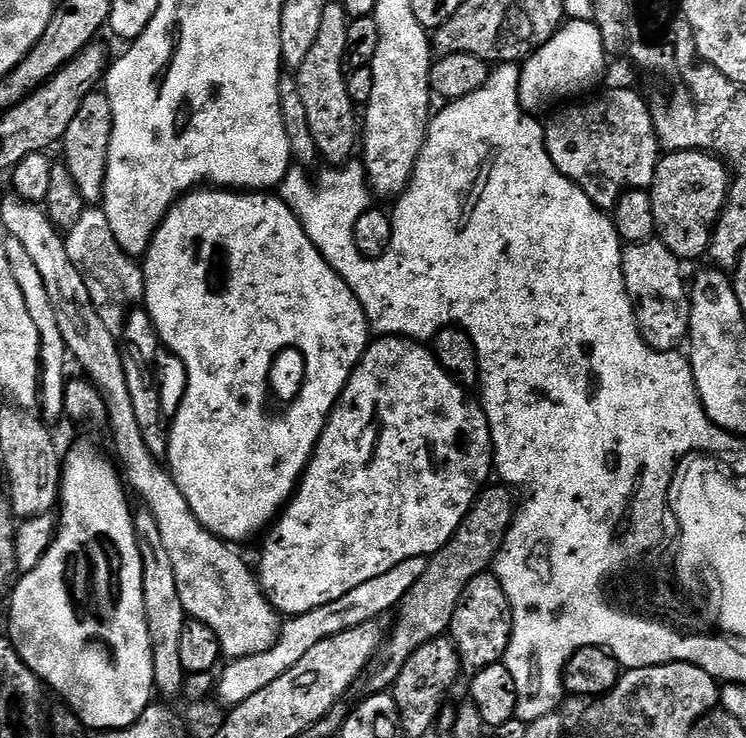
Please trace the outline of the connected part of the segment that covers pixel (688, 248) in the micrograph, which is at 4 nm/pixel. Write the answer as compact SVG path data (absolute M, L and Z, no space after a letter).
M705 151L668 152L661 155L650 189L656 236L681 262L707 253L716 223L728 203L730 168L721 157Z

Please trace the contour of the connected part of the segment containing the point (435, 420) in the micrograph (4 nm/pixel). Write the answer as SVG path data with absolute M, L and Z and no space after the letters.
M380 336L369 343L360 364L348 379L348 385L342 390L340 401L328 415L328 422L316 443L312 461L304 469L292 499L284 505L280 515L263 537L264 549L260 552L260 568L258 567L260 589L281 617L301 616L310 610L318 610L318 606L338 602L342 594L350 594L350 590L362 586L362 582L370 582L370 578L378 578L378 574L386 574L386 570L394 570L398 562L406 562L406 558L419 556L431 558L438 550L442 550L442 546L446 546L446 542L450 542L450 538L458 531L460 523L472 508L472 503L479 496L480 489L489 483L488 475L491 477L494 472L492 427L488 424L481 401L471 400L468 396L471 396L469 389L458 383L436 361L436 353L431 347L403 336Z

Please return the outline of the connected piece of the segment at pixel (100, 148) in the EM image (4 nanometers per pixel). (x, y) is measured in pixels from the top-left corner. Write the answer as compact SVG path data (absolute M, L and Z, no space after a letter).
M93 90L84 99L74 120L70 122L64 134L62 147L64 169L74 178L74 186L78 186L78 194L85 205L96 206L104 199L104 183L106 182L106 166L108 165L108 147L112 133L112 111L107 95L103 91Z

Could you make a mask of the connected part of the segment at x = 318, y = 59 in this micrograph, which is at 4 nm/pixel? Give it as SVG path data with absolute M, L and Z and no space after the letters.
M325 3L322 26L318 26L318 38L306 54L306 62L295 69L298 94L306 106L306 119L310 121L310 134L314 134L316 151L328 159L332 166L343 166L353 159L352 151L358 148L358 108L352 103L346 79L346 38L350 17L344 13L344 4Z

